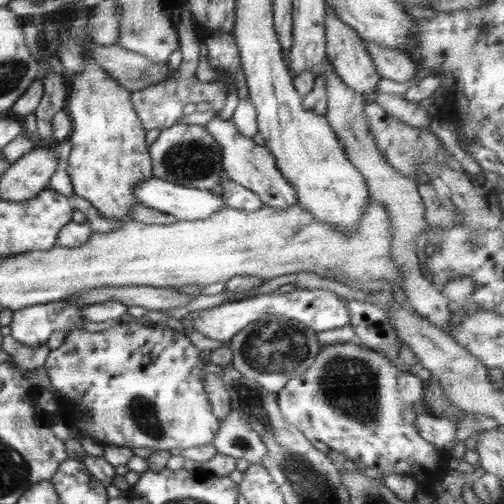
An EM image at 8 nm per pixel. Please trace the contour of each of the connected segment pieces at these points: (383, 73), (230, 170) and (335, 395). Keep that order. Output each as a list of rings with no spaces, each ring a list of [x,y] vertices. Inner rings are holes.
[[[364,40],[366,50],[372,57],[376,72],[382,78],[390,78],[396,82],[408,82],[414,76],[418,75],[418,65],[414,63],[412,58],[394,48],[386,48],[382,44]]]
[[[219,115],[206,123],[205,128],[216,139],[216,143],[222,147],[222,168],[235,183],[242,184],[244,188],[254,191],[266,207],[284,209],[296,205],[298,202],[296,189],[282,175],[268,147],[260,146],[252,139],[243,136],[234,126],[232,119],[224,120]]]
[[[357,341],[345,344],[334,344],[333,346],[324,346],[323,350],[317,355],[313,364],[310,366],[309,370],[306,370],[301,376],[292,378],[288,383],[284,384],[281,390],[277,393],[277,404],[283,418],[289,423],[292,423],[298,430],[302,431],[302,434],[306,436],[310,442],[320,449],[322,452],[340,452],[344,454],[348,460],[354,462],[362,462],[366,468],[374,468],[382,473],[383,477],[388,477],[388,475],[406,475],[406,477],[414,477],[419,481],[420,486],[426,486],[429,492],[432,494],[432,487],[436,484],[441,476],[444,476],[445,470],[442,470],[444,457],[440,450],[438,450],[434,444],[426,442],[414,428],[414,420],[417,418],[414,413],[413,406],[415,403],[423,400],[424,382],[420,378],[410,374],[401,372],[397,370],[396,366],[392,365],[382,354],[372,351],[371,349],[366,349],[366,347],[358,345]]]

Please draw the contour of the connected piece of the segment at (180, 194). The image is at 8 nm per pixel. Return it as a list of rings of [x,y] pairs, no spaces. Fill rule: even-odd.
[[[156,177],[142,182],[136,190],[134,195],[138,197],[140,204],[149,206],[150,208],[170,213],[175,216],[178,221],[180,220],[204,220],[214,212],[224,208],[224,197],[220,194],[212,194],[210,189],[195,189],[185,187],[179,184],[168,182]]]

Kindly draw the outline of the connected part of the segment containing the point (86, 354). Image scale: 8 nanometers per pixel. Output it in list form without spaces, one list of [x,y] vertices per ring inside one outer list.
[[[120,323],[102,332],[74,330],[64,338],[60,348],[52,350],[44,369],[52,388],[62,404],[70,423],[102,445],[113,444],[128,448],[153,448],[155,451],[178,452],[184,448],[210,444],[221,426],[221,420],[211,412],[200,371],[207,364],[226,365],[232,361],[227,343],[210,352],[196,350],[187,336],[168,325],[154,323]]]

